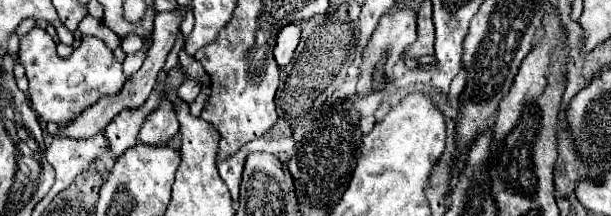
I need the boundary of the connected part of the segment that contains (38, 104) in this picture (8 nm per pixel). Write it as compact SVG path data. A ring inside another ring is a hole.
M34 26L24 38L20 38L18 60L26 68L32 108L44 122L56 122L58 126L70 124L100 98L118 96L124 86L122 64L114 58L112 50L94 36L82 36L80 48L76 48L68 58L60 58L56 54L56 42L52 36L44 28Z

